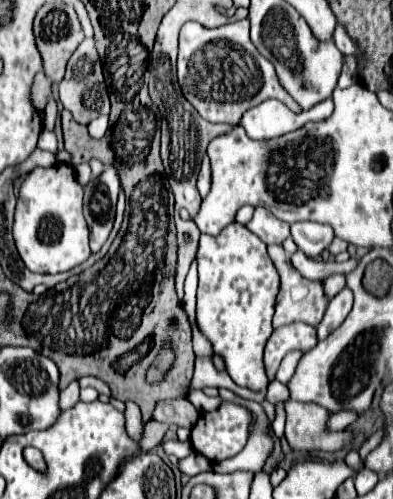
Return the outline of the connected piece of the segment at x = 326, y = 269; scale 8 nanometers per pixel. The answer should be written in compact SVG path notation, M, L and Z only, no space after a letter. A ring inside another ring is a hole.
M297 251L291 257L293 267L309 281L325 281L329 275L335 273L349 273L355 265L357 259L349 259L345 263L335 263L335 261L321 261L321 259L311 259L303 251Z

